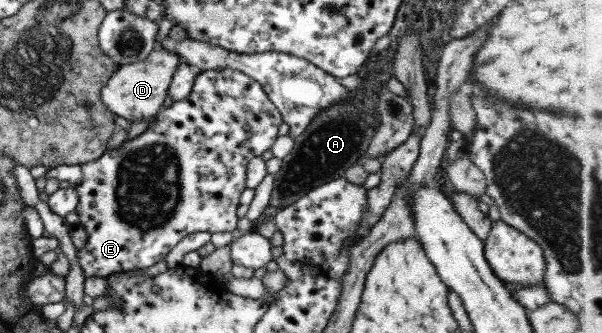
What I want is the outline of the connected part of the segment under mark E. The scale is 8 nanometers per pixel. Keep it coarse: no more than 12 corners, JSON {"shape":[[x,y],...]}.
{"shape":[[199,72],[135,139],[42,177],[77,193],[84,277],[236,228],[282,123]]}

